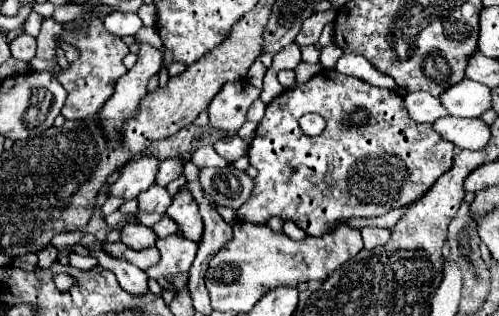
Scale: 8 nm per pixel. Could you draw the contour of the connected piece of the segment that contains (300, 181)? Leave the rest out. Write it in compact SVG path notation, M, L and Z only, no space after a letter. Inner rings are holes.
M325 69L307 83L283 91L267 105L265 117L259 121L255 139L247 153L249 163L257 169L257 177L253 179L255 187L247 203L243 203L235 213L241 221L253 225L265 225L269 217L277 215L283 221L297 223L307 235L321 237L351 217L379 217L419 199L445 171L449 171L453 155L453 143L441 139L431 125L413 123L409 115L405 115L401 95L371 87L357 77L343 75L335 69ZM361 109L367 113L367 123L347 125L351 123L351 115ZM305 113L319 113L325 119L327 125L321 135L309 137L299 129L299 119Z

